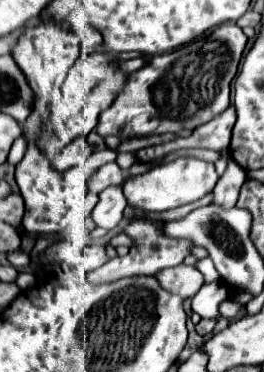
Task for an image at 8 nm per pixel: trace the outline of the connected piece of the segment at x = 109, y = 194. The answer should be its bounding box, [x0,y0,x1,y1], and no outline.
[94,187,126,229]

